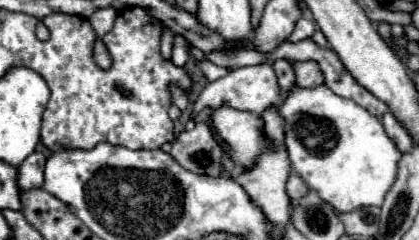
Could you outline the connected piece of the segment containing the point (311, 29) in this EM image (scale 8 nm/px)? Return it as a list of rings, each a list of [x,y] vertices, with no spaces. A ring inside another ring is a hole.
[[[301,17],[295,23],[295,29],[293,29],[289,41],[291,43],[299,43],[299,41],[305,41],[305,39],[311,39],[313,33],[315,33],[315,21],[309,19],[309,17]]]

